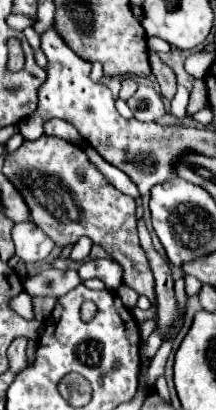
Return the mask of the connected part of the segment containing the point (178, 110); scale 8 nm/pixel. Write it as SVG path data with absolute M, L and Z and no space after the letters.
M178 85L178 93L176 93L176 97L172 99L172 103L170 103L170 111L168 111L168 113L174 115L174 117L178 117L178 119L186 117L188 95L190 95L190 91L188 91L184 85Z

